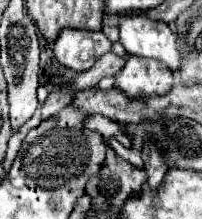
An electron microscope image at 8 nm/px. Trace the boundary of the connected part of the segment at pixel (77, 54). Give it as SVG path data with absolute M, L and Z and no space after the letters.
M65 28L61 30L59 38L53 42L55 58L75 70L87 70L93 66L93 62L111 50L111 40L103 32L91 32L91 30L77 30L77 28Z

